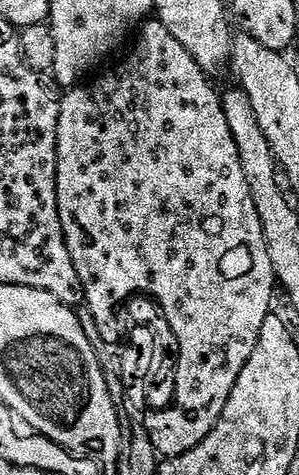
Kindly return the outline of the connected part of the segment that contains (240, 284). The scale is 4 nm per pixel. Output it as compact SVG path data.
M149 19L140 26L136 34L137 42L129 53L129 58L122 65L114 67L110 73L102 75L98 81L90 85L78 84L68 90L69 94L61 97L61 115L57 132L57 202L59 203L59 219L63 223L63 235L67 243L67 251L75 263L75 271L79 271L81 288L85 291L84 304L89 305L89 317L92 324L109 321L109 305L119 301L125 305L130 298L138 295L150 297L157 303L160 313L170 325L176 341L177 382L173 385L174 405L170 409L157 409L143 417L143 424L151 443L162 458L178 457L191 451L215 427L215 423L223 415L223 407L227 407L227 399L243 371L247 367L247 359L251 359L251 351L255 351L255 343L259 343L259 331L263 331L263 319L274 308L273 285L278 284L277 276L271 263L271 255L267 251L267 239L263 231L263 223L259 223L259 211L255 211L255 199L251 195L251 187L247 187L247 175L243 175L243 167L239 159L239 151L235 147L235 139L227 127L225 106L222 98L217 97L210 78L195 63L195 59L167 31L162 21Z

